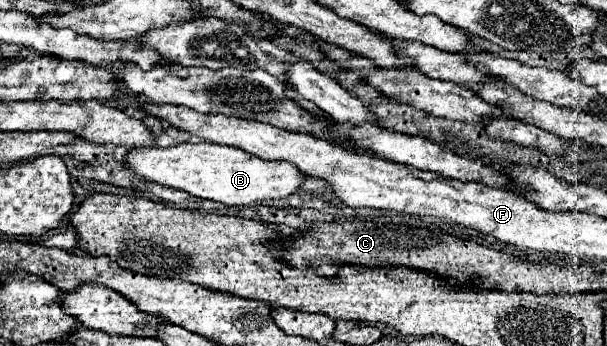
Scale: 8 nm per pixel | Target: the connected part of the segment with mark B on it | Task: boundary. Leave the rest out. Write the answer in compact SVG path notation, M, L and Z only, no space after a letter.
M198 142L198 144L178 144L174 148L146 148L130 150L126 154L128 164L138 176L158 182L162 186L184 190L196 198L216 200L226 206L250 206L264 200L278 200L294 194L306 174L300 172L290 162L262 160L234 146Z

